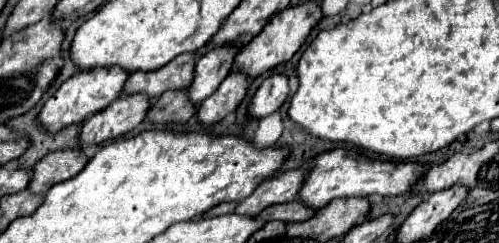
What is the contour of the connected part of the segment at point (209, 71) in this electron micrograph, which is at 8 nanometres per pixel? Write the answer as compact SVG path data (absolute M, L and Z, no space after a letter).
M231 45L217 47L197 61L193 83L187 89L189 101L193 105L199 105L203 99L207 99L219 87L219 83L229 75L229 67L237 51L239 47Z

